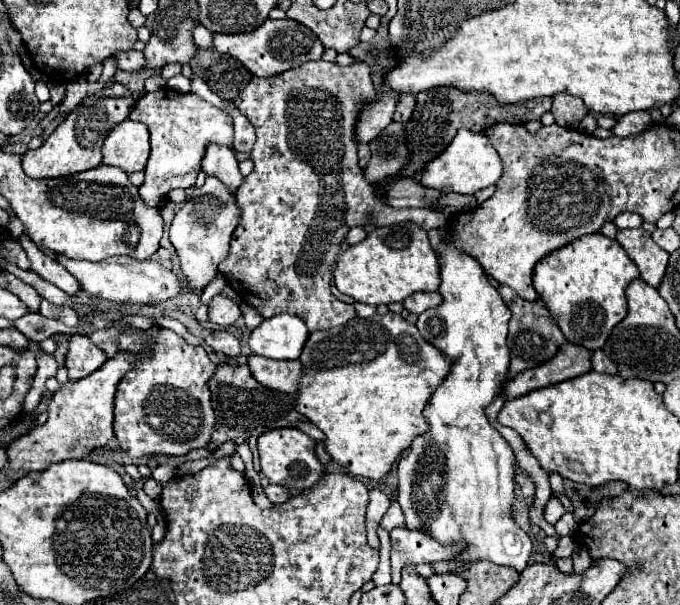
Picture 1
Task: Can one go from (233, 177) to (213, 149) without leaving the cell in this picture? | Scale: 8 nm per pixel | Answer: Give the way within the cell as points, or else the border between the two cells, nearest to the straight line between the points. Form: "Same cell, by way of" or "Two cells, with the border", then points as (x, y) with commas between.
Same cell, by way of (225, 161)

